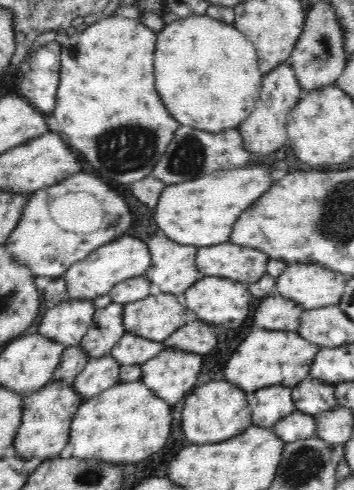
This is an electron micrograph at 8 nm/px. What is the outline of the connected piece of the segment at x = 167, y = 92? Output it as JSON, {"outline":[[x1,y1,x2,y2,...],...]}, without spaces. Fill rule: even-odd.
{"outline":[[190,16,175,19,165,24,157,33,157,50,155,50,155,86,165,102,169,114,179,122,199,130,213,133,238,128,253,112,261,92,263,74,257,64,255,45,239,30,229,24,223,24,210,16]]}

